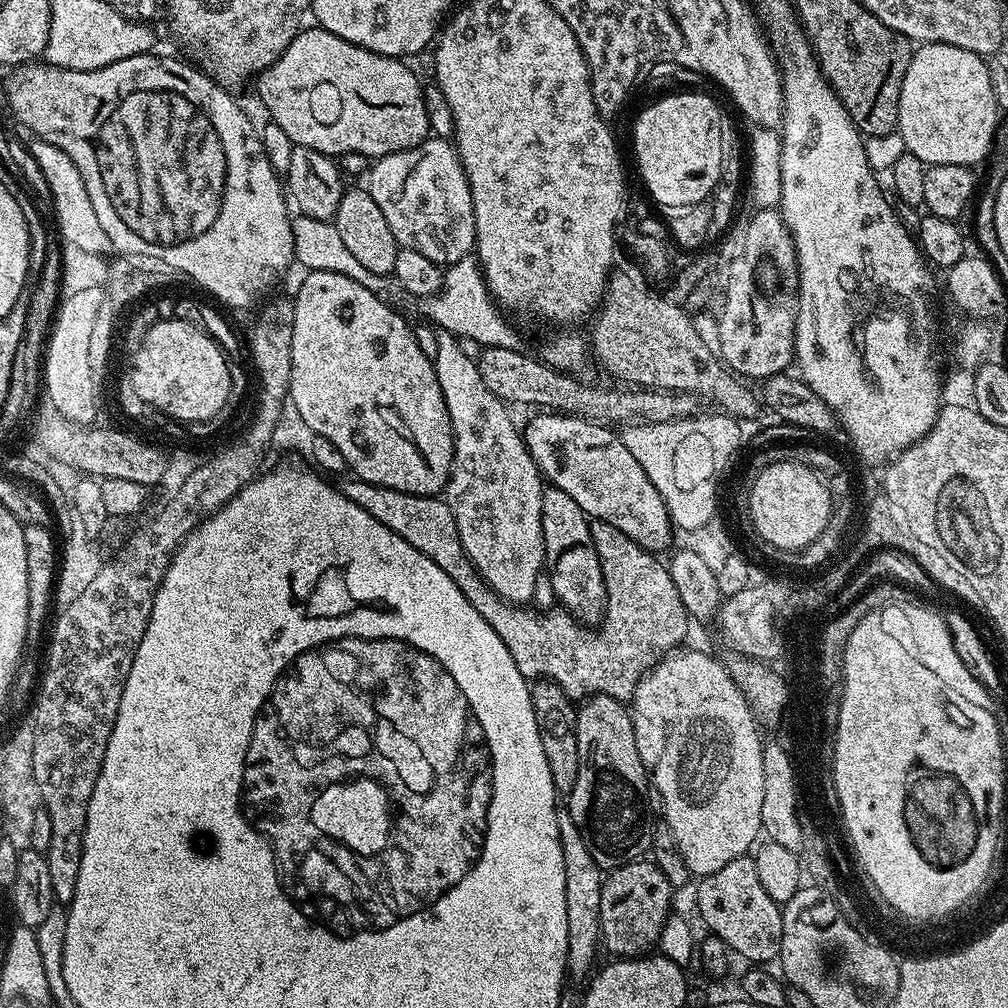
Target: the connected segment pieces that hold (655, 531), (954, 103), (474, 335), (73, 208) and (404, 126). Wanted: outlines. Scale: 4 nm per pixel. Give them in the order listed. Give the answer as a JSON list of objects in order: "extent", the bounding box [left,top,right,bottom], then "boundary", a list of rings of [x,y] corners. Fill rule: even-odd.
[{"extent":[522,410,674,553],"boundary":[[[552,410],[541,411],[522,428],[524,445],[530,450],[541,477],[551,487],[570,494],[588,517],[606,522],[614,530],[622,530],[626,538],[638,542],[646,551],[667,553],[673,547],[674,533],[668,504],[658,494],[654,482],[646,478],[646,470],[638,466],[638,458],[612,432],[615,431],[603,424]]]},{"extent":[898,44,998,166],"boundary":[[[920,44],[913,51],[910,66],[906,66],[906,78],[902,78],[902,94],[898,102],[898,131],[905,139],[907,151],[913,152],[925,166],[977,166],[983,160],[985,163],[998,136],[996,115],[998,109],[994,102],[994,89],[990,87],[990,70],[985,57],[949,44]]]},{"extent":[419,255,519,349],"boundary":[[[473,255],[449,265],[443,273],[440,291],[419,301],[421,312],[435,327],[460,338],[466,338],[482,348],[512,349],[519,347],[517,332],[504,318],[505,313],[497,306],[485,285],[479,260]]]},{"extent":[27,139,113,257],"boundary":[[[33,139],[27,145],[27,150],[38,164],[38,169],[46,180],[49,188],[50,203],[56,211],[56,224],[59,239],[68,236],[72,244],[80,244],[80,248],[92,248],[97,257],[103,257],[106,252],[113,251],[110,238],[106,238],[106,230],[98,226],[98,214],[90,203],[90,194],[86,194],[86,182],[82,182],[82,174],[78,174],[78,166],[70,162],[70,154],[58,150],[58,146],[50,146],[50,142]],[[32,143],[32,144],[31,144]]]},{"extent":[255,26,429,158],"boundary":[[[319,26],[305,27],[286,46],[286,50],[266,70],[255,77],[256,92],[269,112],[271,123],[282,126],[296,146],[306,146],[322,154],[339,158],[350,154],[362,154],[369,158],[389,156],[407,148],[413,148],[429,139],[428,119],[424,105],[424,89],[403,59],[395,56],[379,56],[365,48],[330,34]]]}]

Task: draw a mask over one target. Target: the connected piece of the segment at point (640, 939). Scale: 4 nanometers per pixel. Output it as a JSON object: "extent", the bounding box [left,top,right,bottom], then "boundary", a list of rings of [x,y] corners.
{"extent":[600,858,673,958],"boundary":[[[641,858],[620,868],[611,869],[603,877],[601,886],[600,938],[603,947],[608,947],[613,952],[611,955],[616,958],[639,958],[651,953],[659,945],[664,924],[673,911],[672,895],[672,884],[666,882],[666,874],[662,874],[662,870],[658,870],[658,866],[651,859]]]}

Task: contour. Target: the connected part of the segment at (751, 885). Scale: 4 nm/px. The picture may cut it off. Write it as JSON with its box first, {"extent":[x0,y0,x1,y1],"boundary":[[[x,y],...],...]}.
{"extent":[696,855,784,966],"boundary":[[[751,855],[726,862],[722,870],[703,877],[697,884],[700,885],[696,888],[696,908],[711,935],[720,938],[736,956],[752,960],[748,962],[756,966],[767,965],[767,960],[775,961],[779,957],[784,913],[781,905],[762,887],[758,866]]]}

